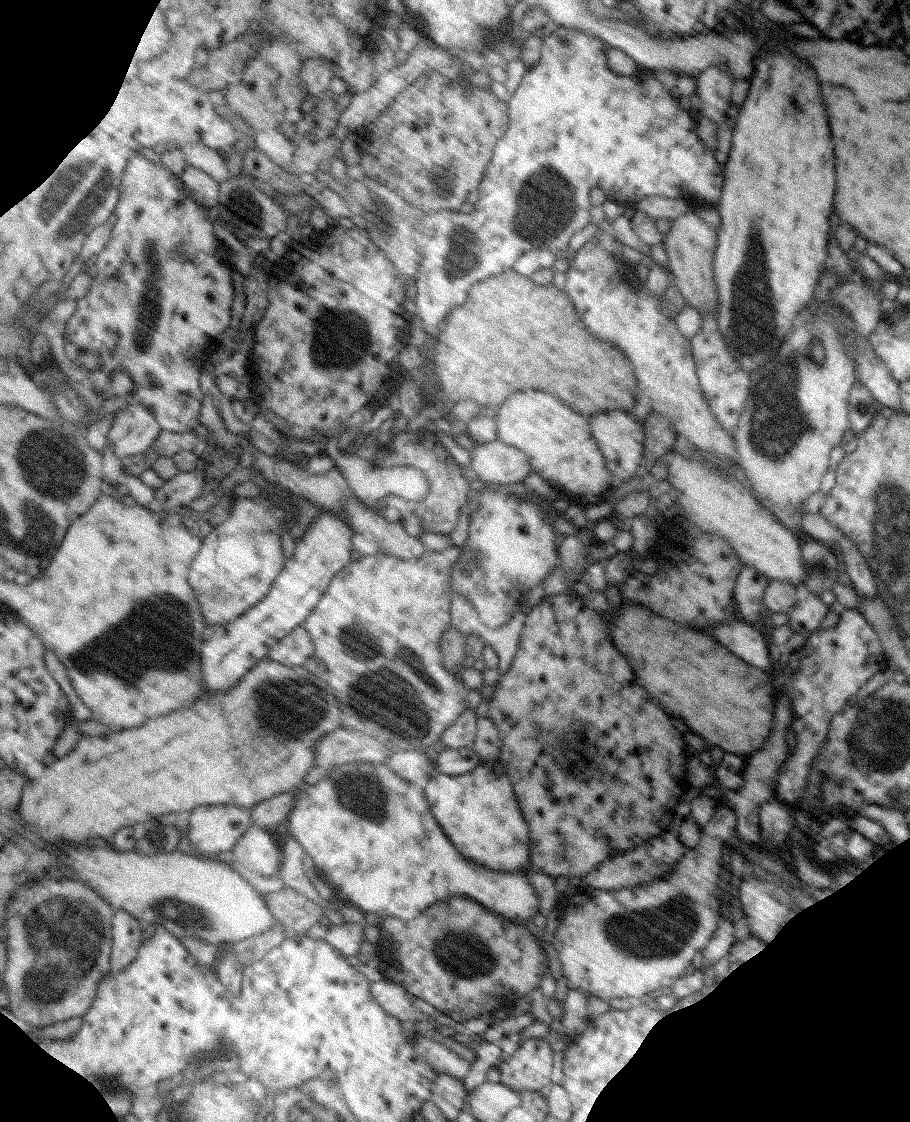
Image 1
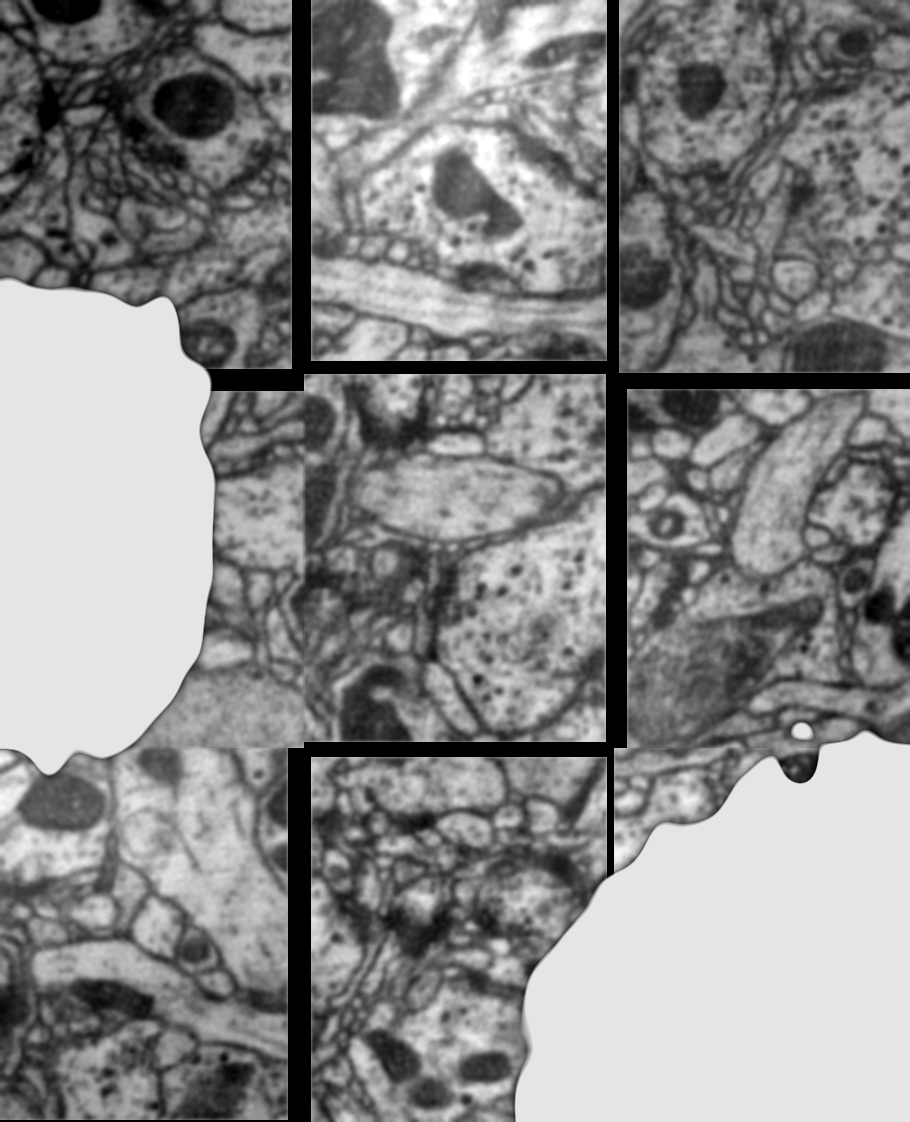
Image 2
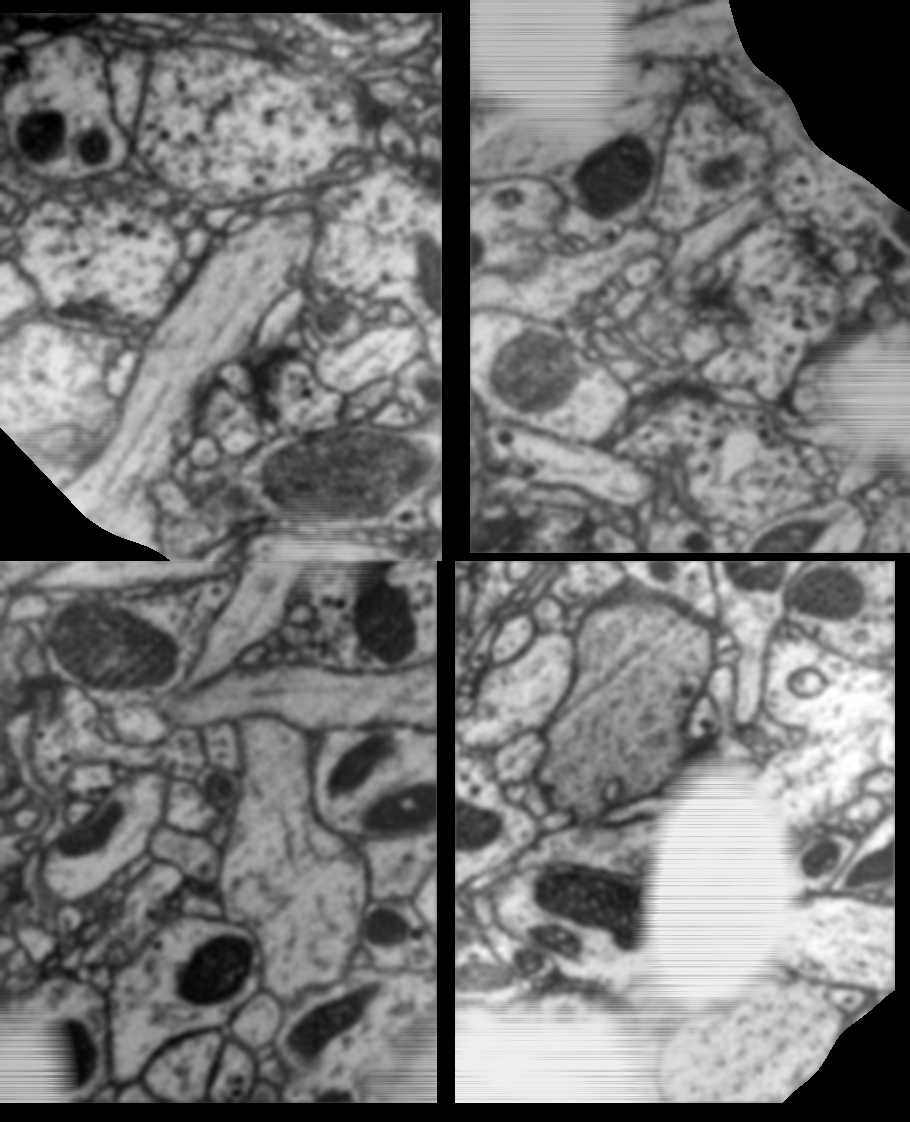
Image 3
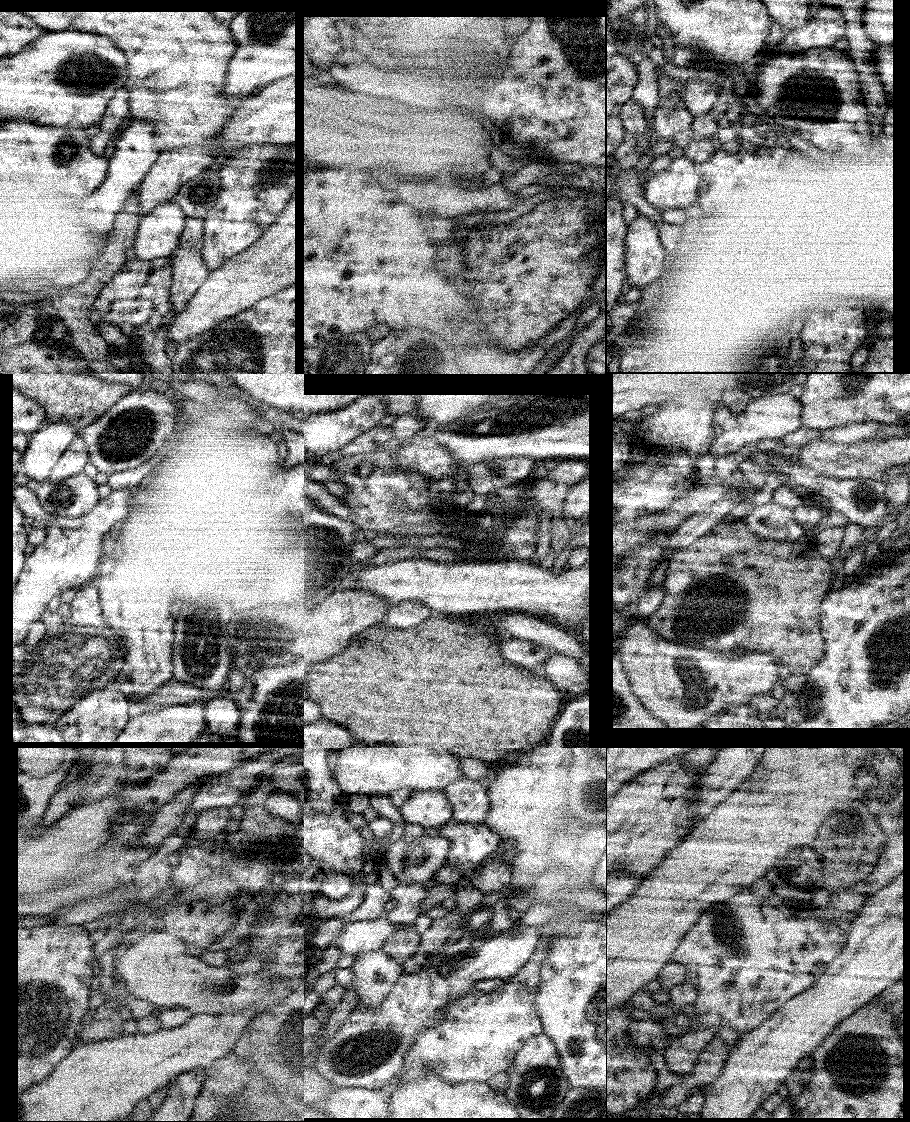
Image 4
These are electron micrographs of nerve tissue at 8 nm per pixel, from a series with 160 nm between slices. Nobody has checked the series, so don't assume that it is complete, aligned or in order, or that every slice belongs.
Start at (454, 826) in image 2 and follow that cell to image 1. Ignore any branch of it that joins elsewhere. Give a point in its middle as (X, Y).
(498, 464)

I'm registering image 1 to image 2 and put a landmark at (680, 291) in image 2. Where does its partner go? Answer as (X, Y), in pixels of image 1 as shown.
(222, 511)

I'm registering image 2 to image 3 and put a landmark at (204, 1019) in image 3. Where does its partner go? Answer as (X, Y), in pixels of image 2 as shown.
(24, 779)

